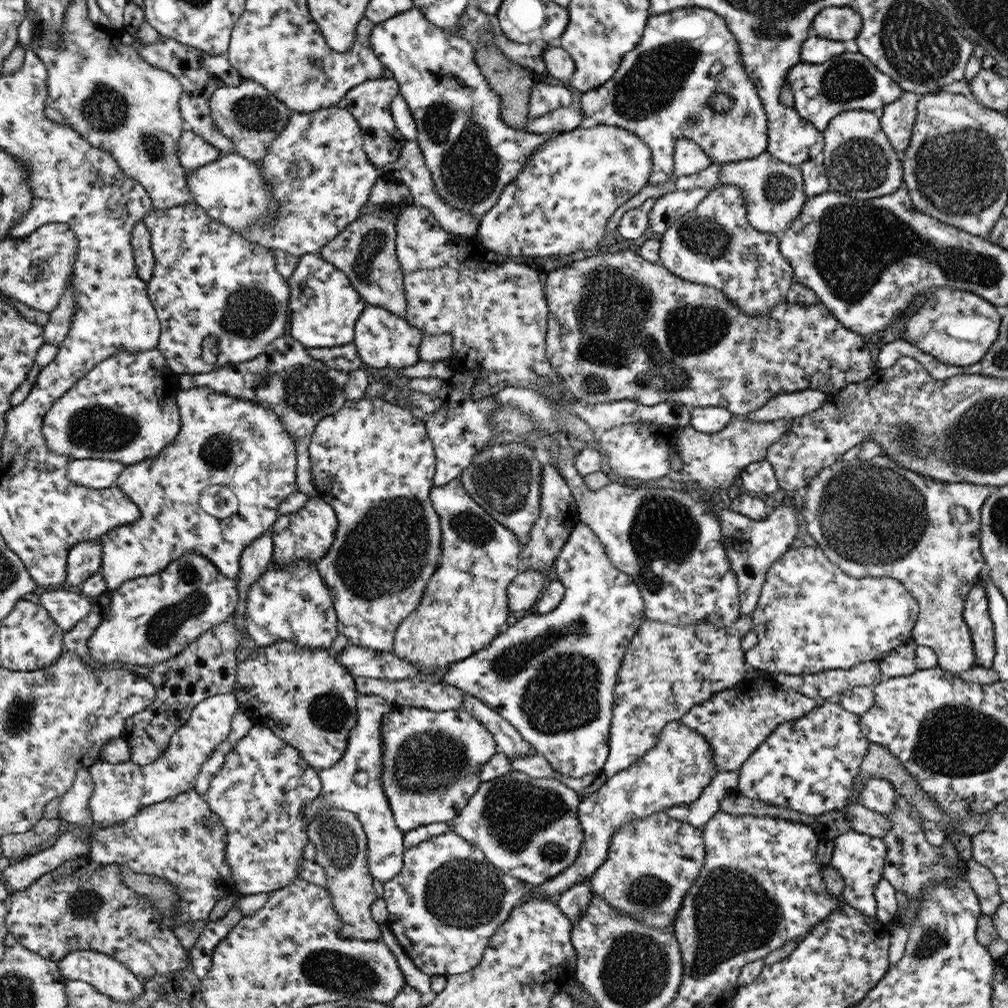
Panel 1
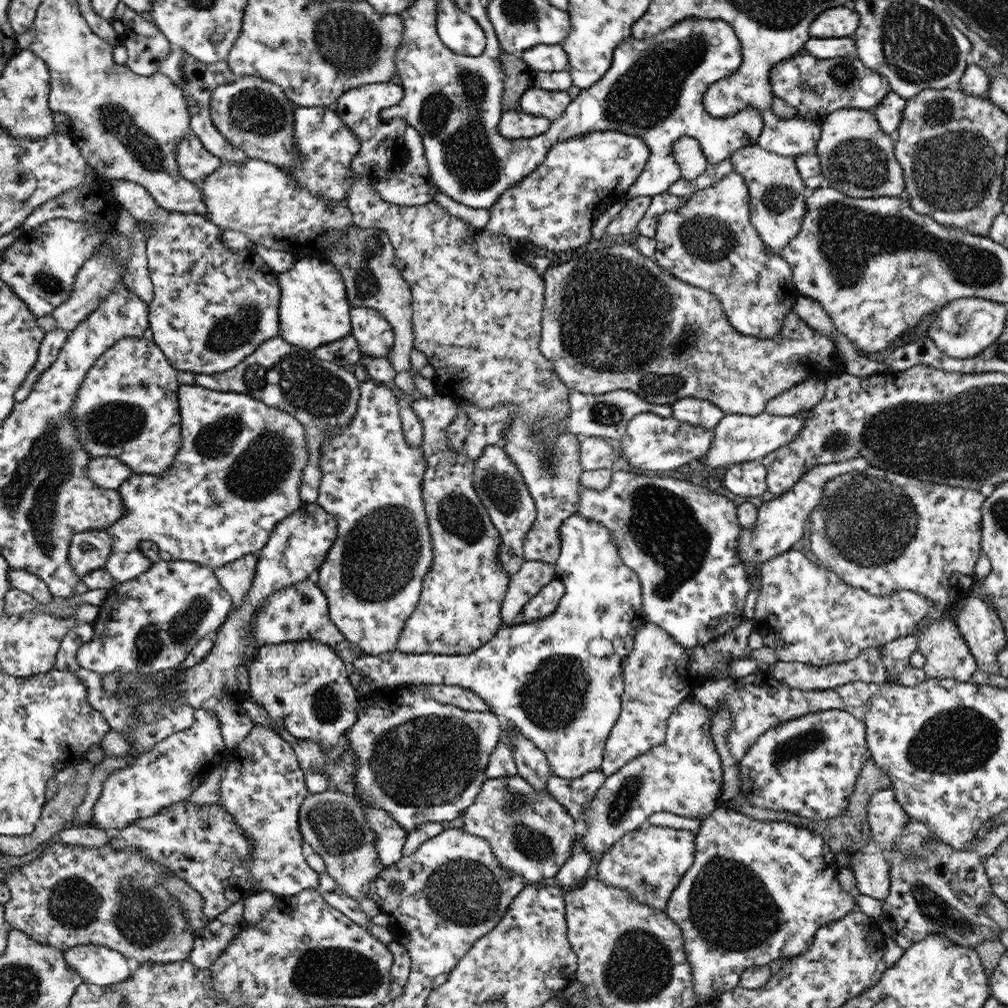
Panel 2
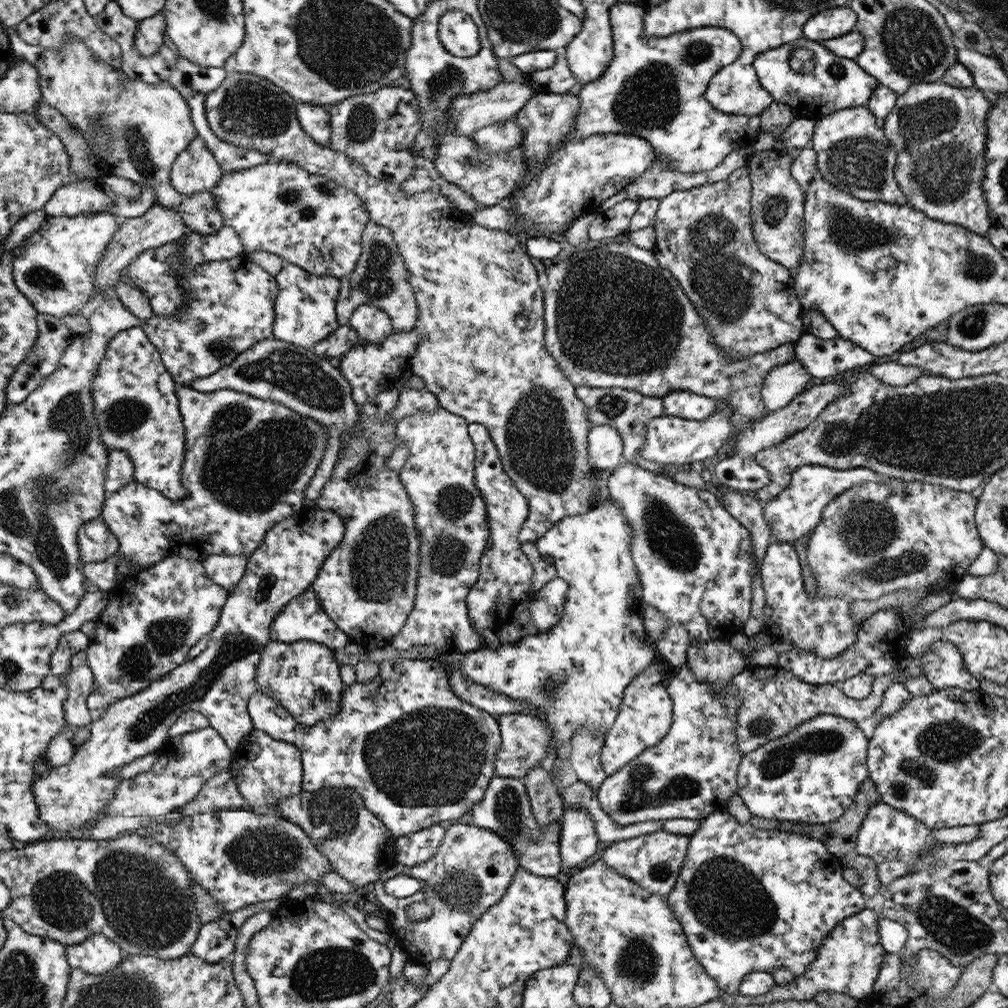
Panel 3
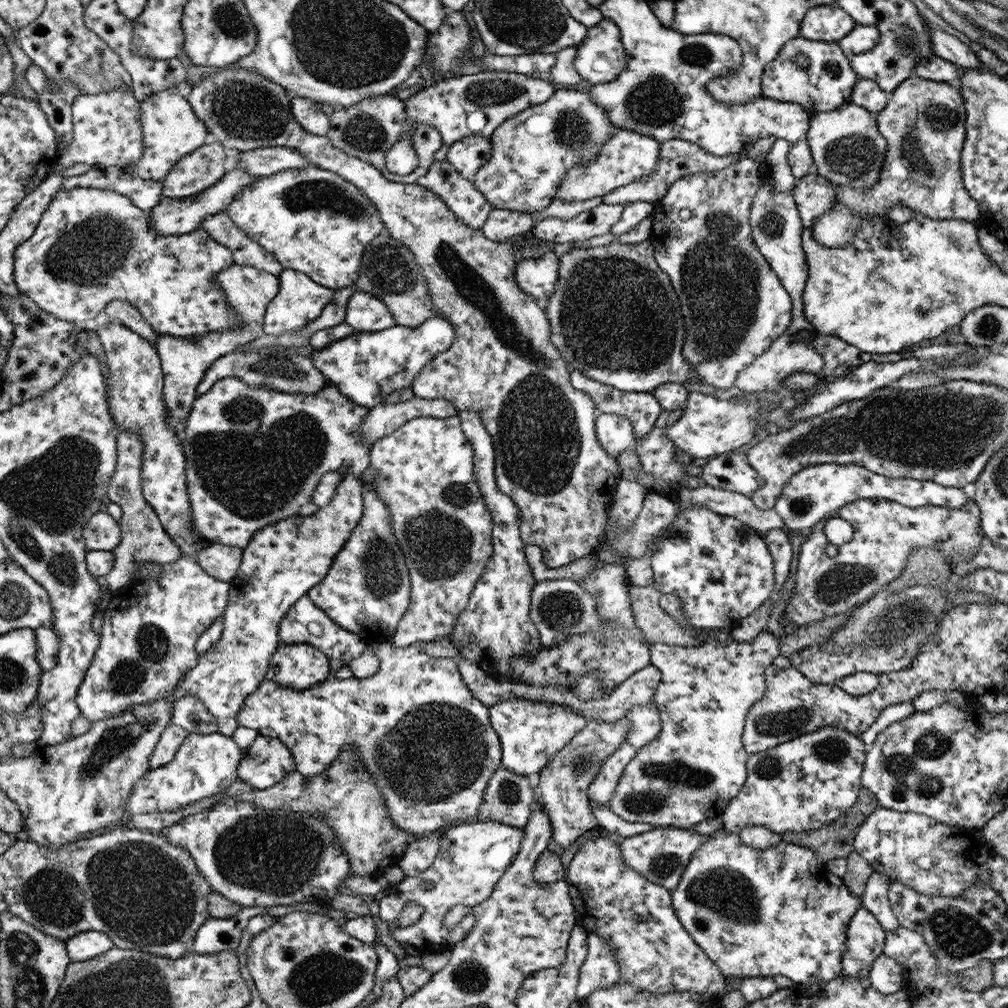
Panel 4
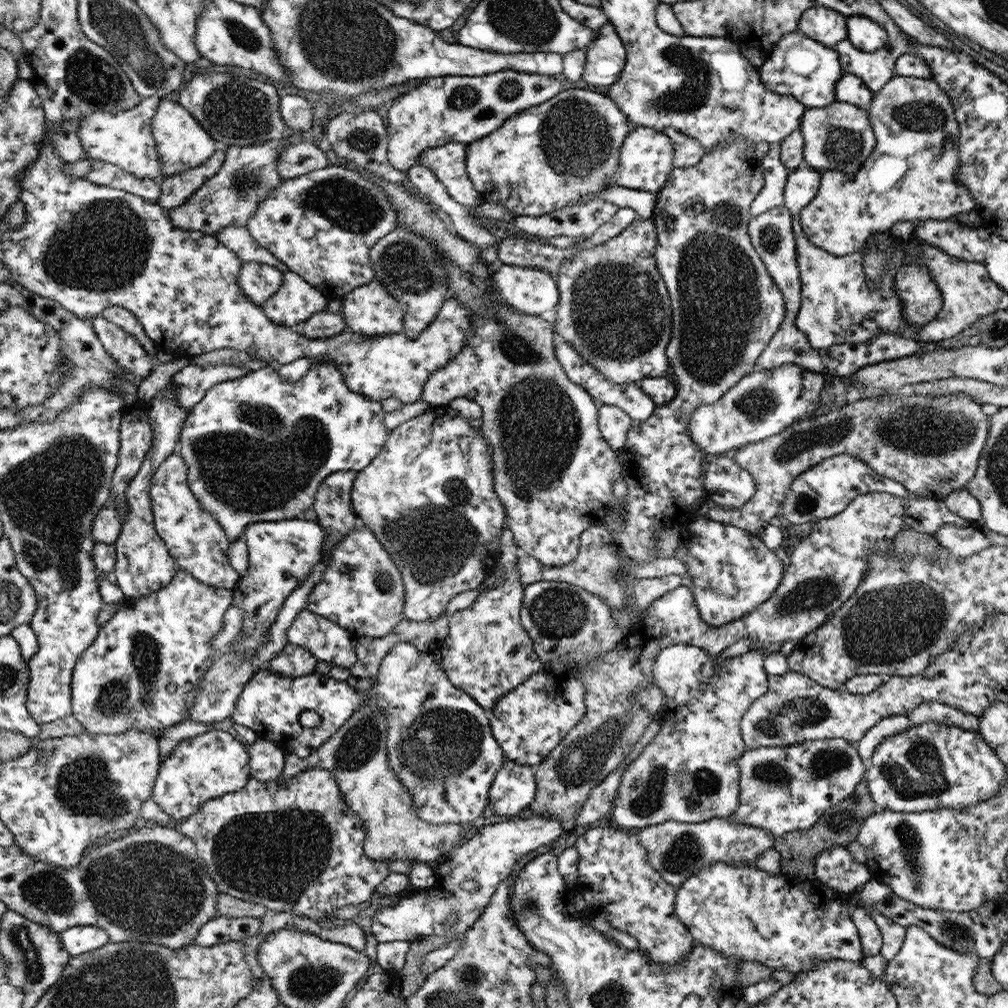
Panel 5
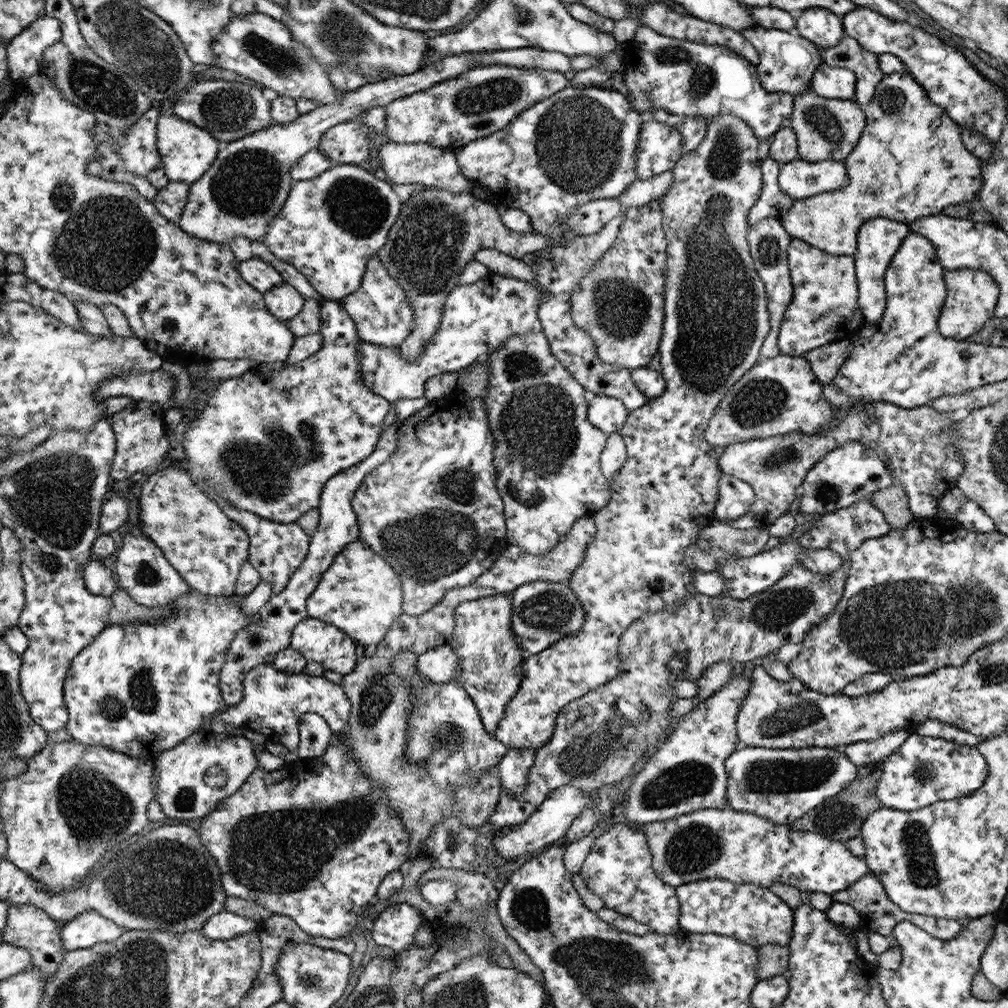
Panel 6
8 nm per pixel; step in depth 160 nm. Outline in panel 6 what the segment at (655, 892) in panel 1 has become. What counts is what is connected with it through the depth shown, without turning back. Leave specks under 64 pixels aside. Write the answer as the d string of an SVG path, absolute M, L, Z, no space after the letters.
M731 808L701 809L671 820L647 823L644 828L654 872L673 888L696 880L722 878L739 885L758 885L761 889L768 889L773 882L781 882L798 891L830 895L846 890L869 872L865 861L853 856L842 841L831 840L816 832L794 831L788 825L775 824L755 813Z

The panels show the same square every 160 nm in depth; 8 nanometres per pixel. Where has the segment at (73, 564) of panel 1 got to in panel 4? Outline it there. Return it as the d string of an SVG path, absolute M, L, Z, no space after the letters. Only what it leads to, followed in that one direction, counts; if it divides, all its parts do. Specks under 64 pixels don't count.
M96 512L82 530L87 552L111 551L121 542L121 528L109 513Z

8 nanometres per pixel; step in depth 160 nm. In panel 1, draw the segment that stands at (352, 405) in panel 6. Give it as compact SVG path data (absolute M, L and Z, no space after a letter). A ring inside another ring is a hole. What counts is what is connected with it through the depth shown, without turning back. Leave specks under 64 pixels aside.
M207 387L188 388L180 390L177 394L178 415L181 417L181 427L178 436L164 450L153 459L142 460L137 464L125 465L122 472L117 478L113 486L122 489L130 500L138 505L140 515L137 520L112 528L105 535L99 538L99 544L102 546L102 564L99 568L103 580L106 581L106 595L114 591L122 583L140 576L154 575L165 568L167 564L173 563L176 558L179 558L184 552L192 550L201 556L205 556L211 564L218 568L218 571L223 576L230 577L234 581L238 575L238 568L241 566L241 554L246 547L249 547L256 538L259 538L264 532L269 532L271 527L279 519L278 507L288 496L294 495L298 491L298 485L295 482L297 478L297 448L295 440L287 432L287 428L279 420L275 413L267 408L261 408L261 405L253 404L251 401L240 399L239 397L227 396L225 393L216 393L213 389ZM210 486L225 486L229 488L229 492L235 496L236 509L230 517L215 518L207 516L205 511L200 510L199 495Z

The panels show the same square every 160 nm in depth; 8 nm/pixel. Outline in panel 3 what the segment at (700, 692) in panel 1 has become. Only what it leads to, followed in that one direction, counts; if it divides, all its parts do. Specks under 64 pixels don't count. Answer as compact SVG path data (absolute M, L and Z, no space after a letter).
M655 653L653 662L634 679L623 691L622 699L614 723L607 730L603 745L601 745L599 762L606 776L611 776L630 760L642 755L647 748L655 747L670 728L673 718L673 701L667 690L669 678L677 672L677 666L672 666Z

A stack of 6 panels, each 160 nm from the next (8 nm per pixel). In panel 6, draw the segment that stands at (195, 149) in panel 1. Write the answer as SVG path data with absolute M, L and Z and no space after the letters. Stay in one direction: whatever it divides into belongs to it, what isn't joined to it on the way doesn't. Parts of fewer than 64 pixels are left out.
M171 182L159 188L158 194L151 200L155 209L174 225L178 224L183 208L186 206L187 196L190 194L189 184Z

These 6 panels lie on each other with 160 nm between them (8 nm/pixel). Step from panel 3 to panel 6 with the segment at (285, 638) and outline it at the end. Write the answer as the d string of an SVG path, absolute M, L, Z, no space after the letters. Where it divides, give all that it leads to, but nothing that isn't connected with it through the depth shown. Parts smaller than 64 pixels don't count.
M310 616L294 627L290 637L291 649L301 653L307 661L317 662L324 670L331 670L342 678L357 666L356 646L357 642L341 629Z

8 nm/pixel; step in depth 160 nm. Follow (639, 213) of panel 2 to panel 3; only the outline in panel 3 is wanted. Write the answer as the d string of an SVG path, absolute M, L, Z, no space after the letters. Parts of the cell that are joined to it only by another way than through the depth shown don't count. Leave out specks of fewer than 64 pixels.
M625 200L605 211L597 212L588 226L588 238L603 240L628 232L627 225L631 215L637 210L637 204L639 201Z

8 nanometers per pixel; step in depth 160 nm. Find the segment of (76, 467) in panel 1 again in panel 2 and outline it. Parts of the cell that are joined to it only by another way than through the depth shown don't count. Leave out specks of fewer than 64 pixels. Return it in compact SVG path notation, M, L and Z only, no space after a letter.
M102 456L91 458L86 464L86 472L93 484L116 490L130 478L133 470L117 457Z

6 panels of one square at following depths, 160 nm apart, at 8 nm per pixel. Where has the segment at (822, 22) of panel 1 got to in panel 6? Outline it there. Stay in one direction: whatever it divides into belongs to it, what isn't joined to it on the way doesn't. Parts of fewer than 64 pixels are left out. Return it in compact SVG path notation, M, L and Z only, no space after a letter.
M806 8L795 15L798 35L822 50L835 46L844 30L838 15L822 8Z

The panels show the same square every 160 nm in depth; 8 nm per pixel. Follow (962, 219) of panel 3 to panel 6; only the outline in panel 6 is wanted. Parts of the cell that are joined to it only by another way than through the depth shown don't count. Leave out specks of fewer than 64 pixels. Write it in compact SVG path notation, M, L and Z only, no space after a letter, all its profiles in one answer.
M909 74L883 75L862 111L865 126L861 137L843 161L847 186L793 201L781 218L782 227L793 240L801 240L830 255L849 256L855 252L856 232L864 220L887 217L889 220L913 224L919 218L940 216L945 208L973 200L982 185L981 161L964 148L960 126L929 100L921 85Z

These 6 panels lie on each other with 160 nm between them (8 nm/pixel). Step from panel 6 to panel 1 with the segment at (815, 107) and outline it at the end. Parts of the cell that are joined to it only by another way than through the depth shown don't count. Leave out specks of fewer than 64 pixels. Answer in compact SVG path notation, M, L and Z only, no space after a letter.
M860 110L840 112L824 130L822 168L829 192L855 200L871 200L892 194L903 186L900 156L881 131L877 113Z

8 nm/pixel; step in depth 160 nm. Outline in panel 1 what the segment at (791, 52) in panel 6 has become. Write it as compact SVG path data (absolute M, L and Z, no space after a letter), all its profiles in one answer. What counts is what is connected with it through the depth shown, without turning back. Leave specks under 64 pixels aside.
M848 51L821 64L799 61L787 71L786 82L793 96L795 112L821 134L836 114L848 110L879 113L903 92L892 78L879 72L861 53Z

